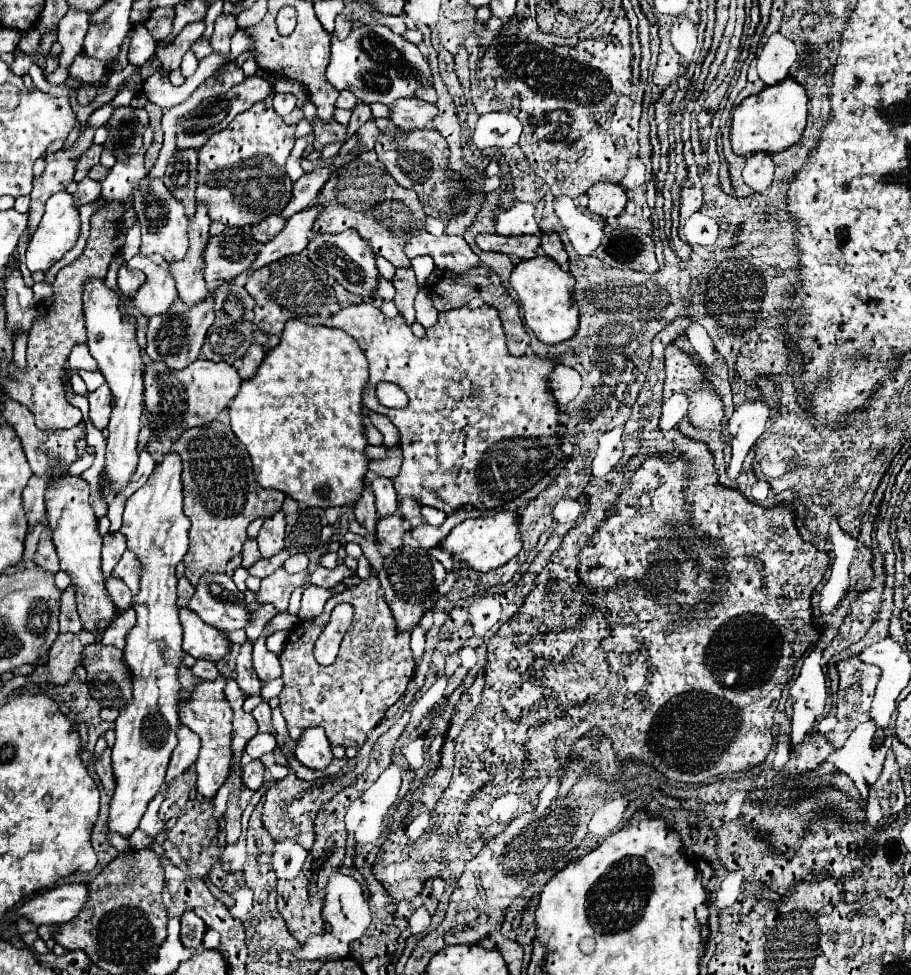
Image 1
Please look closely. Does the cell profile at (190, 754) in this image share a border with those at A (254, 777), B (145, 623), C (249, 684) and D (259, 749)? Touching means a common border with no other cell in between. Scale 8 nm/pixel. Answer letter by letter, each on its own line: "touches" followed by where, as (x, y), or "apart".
A: apart
B: touches (171, 754)
C: apart
D: apart

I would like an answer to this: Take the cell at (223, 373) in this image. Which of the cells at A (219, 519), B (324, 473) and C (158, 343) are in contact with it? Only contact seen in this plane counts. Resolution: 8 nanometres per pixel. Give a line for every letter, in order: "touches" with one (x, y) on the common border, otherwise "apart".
A: touches (192, 427)
B: touches (235, 395)
C: touches (171, 368)

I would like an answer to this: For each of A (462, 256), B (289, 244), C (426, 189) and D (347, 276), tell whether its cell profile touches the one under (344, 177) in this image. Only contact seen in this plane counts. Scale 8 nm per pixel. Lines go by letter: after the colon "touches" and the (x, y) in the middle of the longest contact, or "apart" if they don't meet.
A: touches (408, 241)
B: touches (319, 214)
C: touches (399, 183)
D: touches (353, 229)

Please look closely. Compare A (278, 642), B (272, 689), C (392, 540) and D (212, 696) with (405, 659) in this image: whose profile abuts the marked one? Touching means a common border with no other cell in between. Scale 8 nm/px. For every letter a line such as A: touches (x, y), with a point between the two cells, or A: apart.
A: touches (285, 644)
B: touches (282, 686)
C: apart
D: apart

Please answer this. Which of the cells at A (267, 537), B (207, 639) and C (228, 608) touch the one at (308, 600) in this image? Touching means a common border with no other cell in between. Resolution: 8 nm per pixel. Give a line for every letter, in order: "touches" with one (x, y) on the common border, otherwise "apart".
A: apart
B: apart
C: apart

